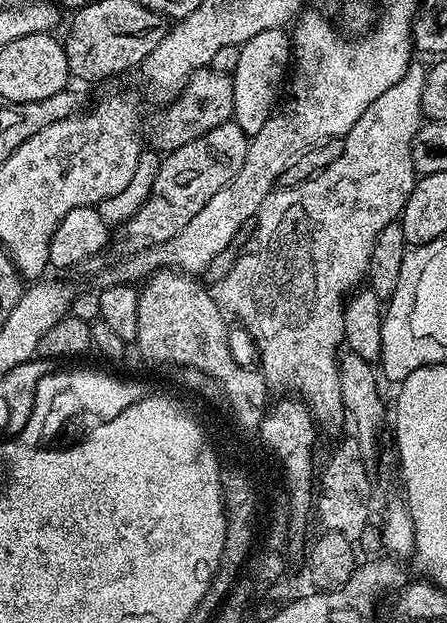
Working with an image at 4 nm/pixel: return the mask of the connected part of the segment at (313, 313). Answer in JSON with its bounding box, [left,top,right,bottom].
[216,65,427,427]

